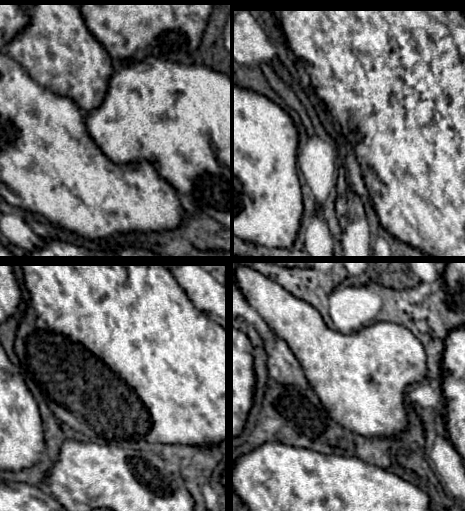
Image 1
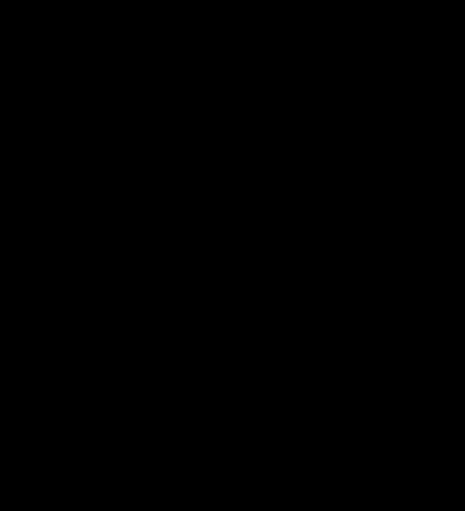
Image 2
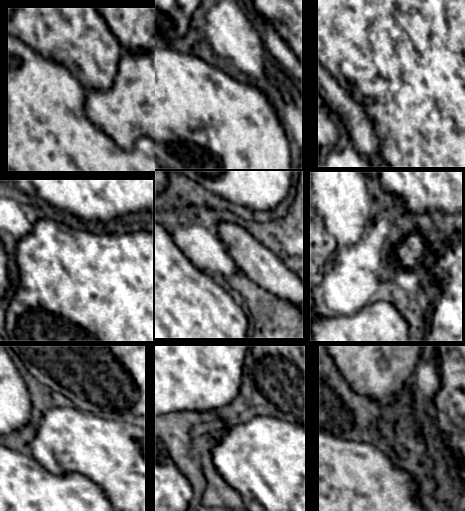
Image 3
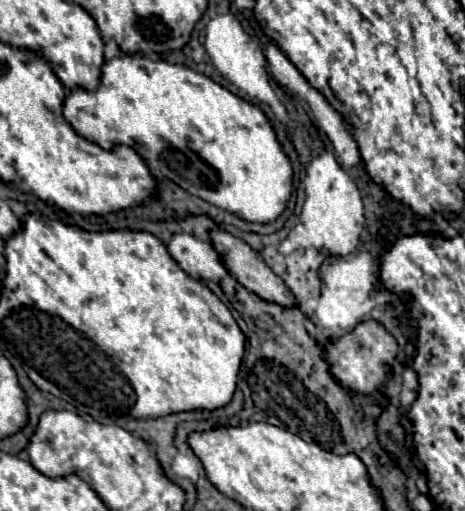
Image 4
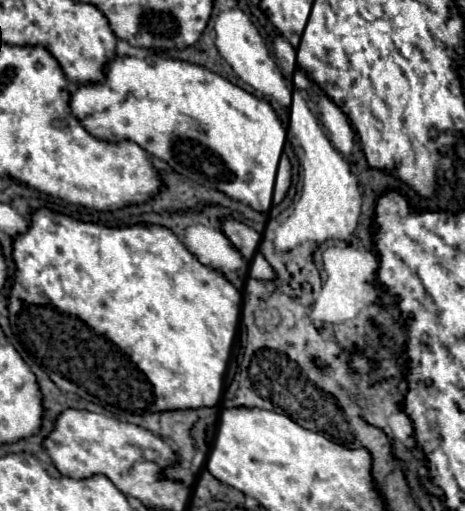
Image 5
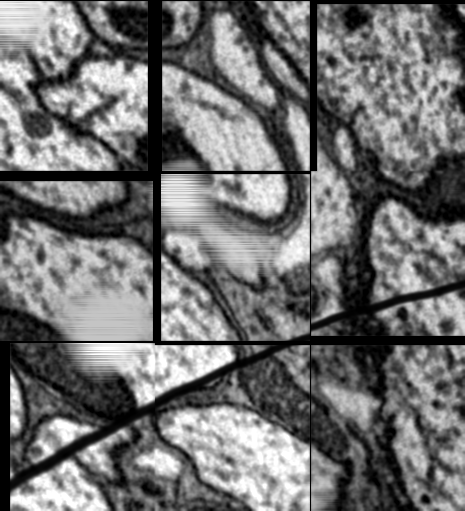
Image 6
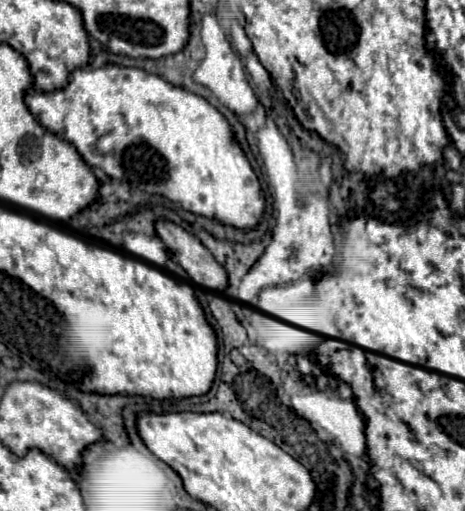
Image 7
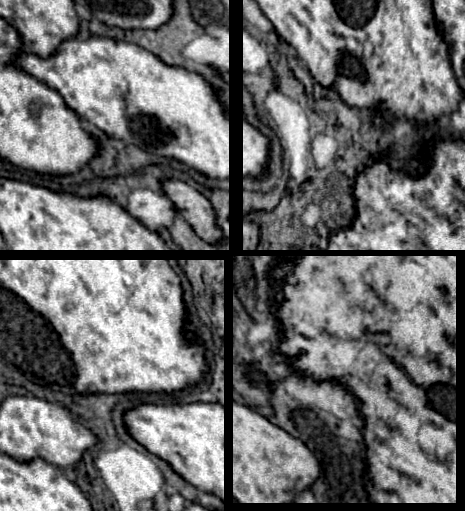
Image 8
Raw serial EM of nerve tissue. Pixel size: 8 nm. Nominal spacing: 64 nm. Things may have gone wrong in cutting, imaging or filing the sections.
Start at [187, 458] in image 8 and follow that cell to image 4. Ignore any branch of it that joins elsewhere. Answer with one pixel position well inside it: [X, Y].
[305, 495]

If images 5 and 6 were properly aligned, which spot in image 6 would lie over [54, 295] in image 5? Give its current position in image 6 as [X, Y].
[35, 310]

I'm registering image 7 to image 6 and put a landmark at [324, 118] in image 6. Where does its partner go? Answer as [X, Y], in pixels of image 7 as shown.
[307, 135]

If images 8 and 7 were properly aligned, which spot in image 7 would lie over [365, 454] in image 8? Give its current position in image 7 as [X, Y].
[360, 476]

